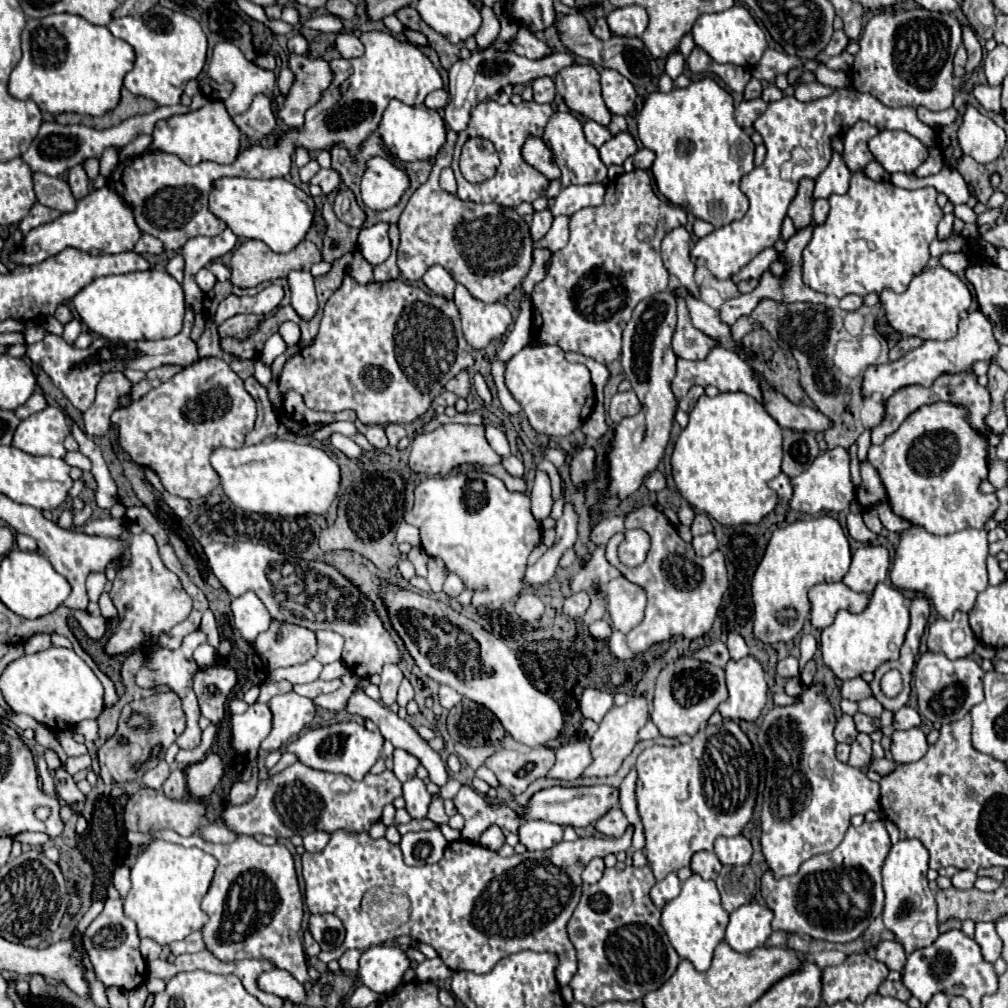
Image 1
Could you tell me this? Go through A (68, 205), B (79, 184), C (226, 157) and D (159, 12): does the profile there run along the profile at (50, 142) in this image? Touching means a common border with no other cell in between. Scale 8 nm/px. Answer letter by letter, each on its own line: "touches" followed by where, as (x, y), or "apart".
A: touches (46, 174)
B: touches (74, 166)
C: touches (168, 117)
D: touches (170, 105)

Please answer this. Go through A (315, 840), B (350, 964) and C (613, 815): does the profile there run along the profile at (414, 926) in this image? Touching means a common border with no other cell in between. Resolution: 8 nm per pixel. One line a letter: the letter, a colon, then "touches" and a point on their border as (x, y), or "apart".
A: touches (322, 849)
B: touches (350, 949)
C: touches (613, 836)

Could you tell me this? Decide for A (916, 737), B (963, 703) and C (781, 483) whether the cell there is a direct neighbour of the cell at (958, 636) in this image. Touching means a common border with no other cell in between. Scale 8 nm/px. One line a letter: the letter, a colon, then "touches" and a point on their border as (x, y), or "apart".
A: apart
B: touches (949, 657)
C: apart

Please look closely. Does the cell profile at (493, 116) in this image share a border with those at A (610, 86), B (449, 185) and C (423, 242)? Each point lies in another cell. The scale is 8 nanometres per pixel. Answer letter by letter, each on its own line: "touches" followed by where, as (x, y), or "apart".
A: apart
B: touches (455, 179)
C: touches (484, 203)

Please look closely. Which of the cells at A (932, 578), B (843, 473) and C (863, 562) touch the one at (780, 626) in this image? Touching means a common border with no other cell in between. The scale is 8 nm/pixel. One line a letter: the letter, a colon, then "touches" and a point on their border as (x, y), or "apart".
A: apart
B: touches (817, 515)
C: touches (849, 566)

